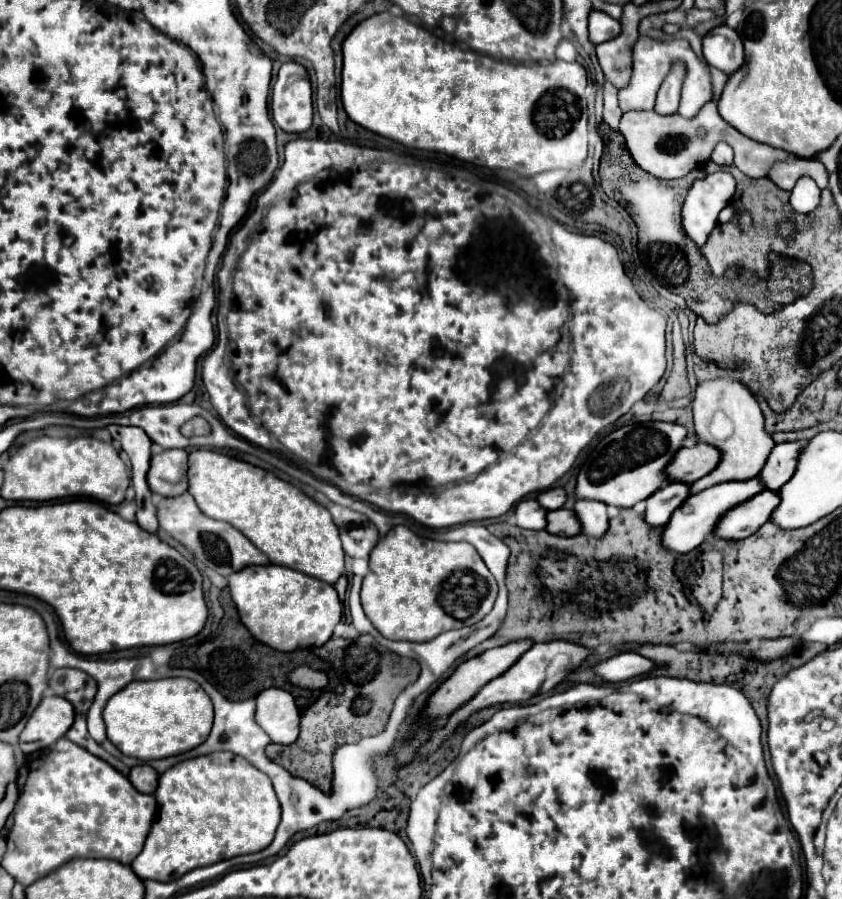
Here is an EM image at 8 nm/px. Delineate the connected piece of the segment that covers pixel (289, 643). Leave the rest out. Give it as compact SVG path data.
M249 565L229 575L231 599L249 633L277 649L291 653L297 647L321 647L341 621L341 603L333 585L283 565Z

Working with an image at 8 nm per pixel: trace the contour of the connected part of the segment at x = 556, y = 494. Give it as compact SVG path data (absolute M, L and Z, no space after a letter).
M563 487L549 489L549 491L545 491L545 493L539 493L537 501L539 501L545 509L549 509L549 511L553 511L553 509L561 509L561 507L565 505L565 501L567 501L567 493L565 493Z

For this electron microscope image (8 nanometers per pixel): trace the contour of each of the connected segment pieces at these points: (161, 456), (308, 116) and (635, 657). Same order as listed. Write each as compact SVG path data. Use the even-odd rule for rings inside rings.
M167 449L151 457L151 469L147 473L149 489L161 497L177 497L187 491L187 451L185 449Z
M289 61L279 69L271 91L271 115L287 133L305 133L313 123L311 83L303 65Z
M619 653L619 655L595 665L593 671L607 683L619 683L619 681L627 681L631 677L649 673L655 667L657 665L651 659L645 659L639 653Z

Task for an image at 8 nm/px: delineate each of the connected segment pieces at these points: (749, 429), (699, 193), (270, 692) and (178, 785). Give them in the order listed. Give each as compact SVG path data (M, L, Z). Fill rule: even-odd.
M719 377L711 381L699 381L693 399L693 417L699 439L717 447L723 457L713 473L691 485L691 493L699 493L725 481L747 481L761 473L761 467L765 467L775 441L765 431L765 419L759 409L757 397L739 379Z
M727 171L697 179L689 189L683 205L683 229L685 233L703 247L709 233L717 225L717 215L729 205L735 193L735 179Z
M265 689L257 695L257 723L273 743L291 745L299 737L299 709L285 689Z
M215 751L173 765L159 777L155 799L159 805L157 819L147 833L143 851L131 863L131 869L141 879L153 881L173 881L197 867L213 865L237 855L257 853L273 841L281 819L281 807L275 797L271 779L257 767L249 765L247 759L228 751Z

